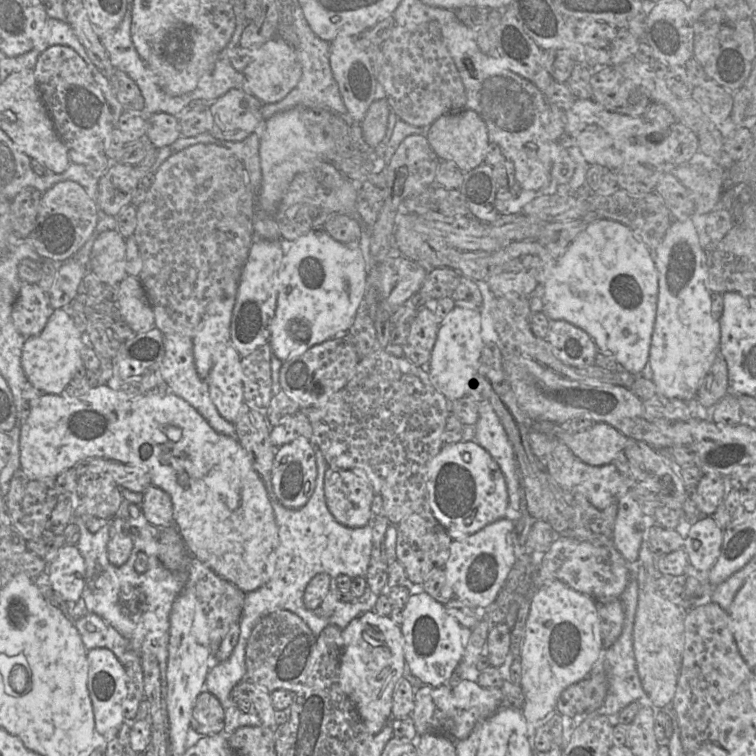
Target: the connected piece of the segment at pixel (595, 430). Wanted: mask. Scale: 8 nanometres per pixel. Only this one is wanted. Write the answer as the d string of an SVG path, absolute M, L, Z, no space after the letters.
M594 422L584 431L566 432L561 437L561 441L569 447L575 457L592 466L611 464L616 455L623 451L627 440L620 431L604 422Z

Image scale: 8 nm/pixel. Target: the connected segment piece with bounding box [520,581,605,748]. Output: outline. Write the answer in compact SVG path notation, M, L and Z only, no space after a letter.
M561 581L545 584L532 598L520 655L520 686L524 694L522 714L531 748L535 748L534 736L537 730L557 713L556 704L561 692L601 668L605 649L602 645L598 606L593 598Z

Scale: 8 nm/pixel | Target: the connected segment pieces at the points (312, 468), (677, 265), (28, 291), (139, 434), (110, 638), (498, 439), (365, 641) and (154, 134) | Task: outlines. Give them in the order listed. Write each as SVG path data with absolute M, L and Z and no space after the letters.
M305 437L276 448L271 481L279 502L299 509L310 499L316 485L317 465L314 444Z
M692 219L673 220L654 253L658 273L658 298L649 361L640 375L651 379L657 392L668 399L688 400L696 396L699 386L718 353L719 323L712 315L705 250Z
M22 283L12 305L12 321L25 337L39 334L45 327L54 308L49 304L49 295L36 284Z
M102 384L78 398L63 397L58 394L43 393L30 411L20 430L20 466L30 478L56 478L63 471L88 457L101 457L126 465L142 468L151 479L151 484L169 494L173 504L174 525L178 528L188 551L220 577L226 579L244 593L255 591L263 585L264 570L269 555L278 546L278 526L274 511L268 498L261 476L253 468L246 450L236 437L230 437L215 431L206 419L187 401L174 393L164 396L156 394L129 395L122 390L114 390Z
M88 614L76 620L75 626L87 651L107 648L121 661L123 654L130 649L126 639L96 614Z
M489 401L479 402L478 420L475 423L475 441L499 465L507 485L508 507L519 511L520 480L513 446Z
M374 611L365 612L342 630L340 684L373 735L378 734L387 723L392 723L393 692L404 675L404 666L401 629L389 617L380 616Z
M159 112L148 116L145 139L154 148L169 146L181 137L178 117Z

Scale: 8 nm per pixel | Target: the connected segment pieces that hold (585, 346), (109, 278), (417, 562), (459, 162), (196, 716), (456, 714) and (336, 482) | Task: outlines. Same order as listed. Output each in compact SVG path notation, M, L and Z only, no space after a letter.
M565 320L549 321L544 339L553 354L568 365L585 368L595 364L598 348L593 339L584 330Z
M118 230L101 233L91 251L90 270L104 284L120 284L126 272L126 243Z
M427 496L418 509L396 527L396 559L404 567L408 581L422 585L431 573L443 569L450 555L452 539L434 518Z
M470 109L439 117L429 126L426 137L440 160L454 162L463 172L468 172L485 162L490 144L485 122Z
M203 691L198 696L192 712L191 727L201 735L223 733L225 709L210 692Z
M462 680L455 687L421 686L414 692L414 708L411 718L418 736L436 733L456 742L467 739L474 727L493 715L502 706L501 703L500 688L482 688L476 682L469 680Z
M329 466L324 492L327 507L340 524L349 528L368 525L375 493L362 469Z

